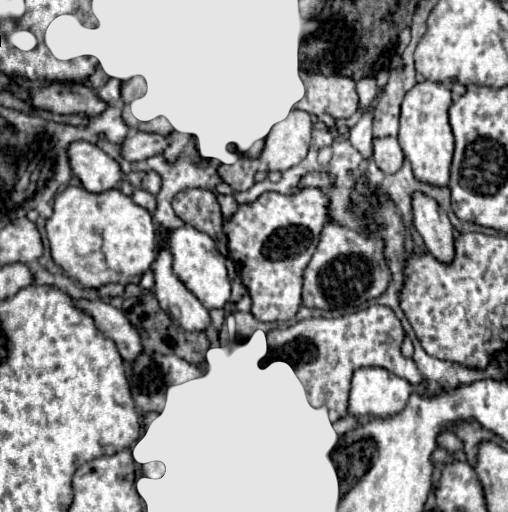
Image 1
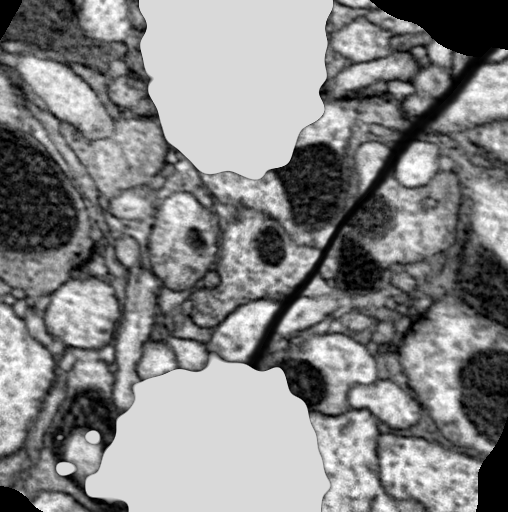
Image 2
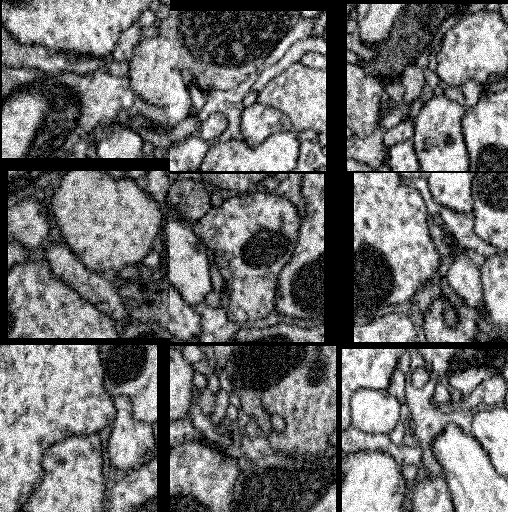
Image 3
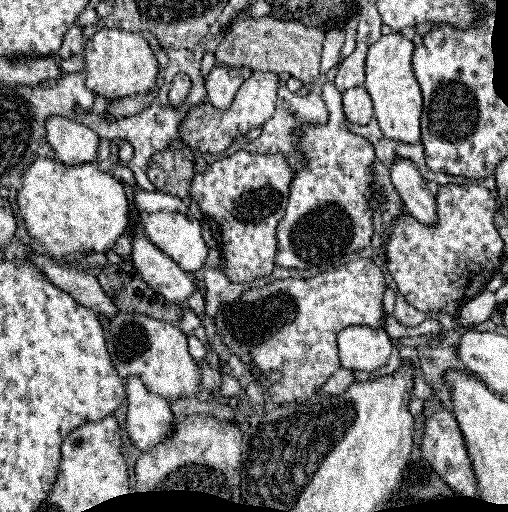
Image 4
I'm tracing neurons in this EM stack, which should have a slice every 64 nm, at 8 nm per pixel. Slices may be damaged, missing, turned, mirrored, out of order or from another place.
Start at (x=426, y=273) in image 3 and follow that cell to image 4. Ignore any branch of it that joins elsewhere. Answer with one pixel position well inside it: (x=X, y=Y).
(x=330, y=214)

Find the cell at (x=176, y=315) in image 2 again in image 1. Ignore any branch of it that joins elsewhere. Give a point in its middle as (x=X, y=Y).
(x=198, y=208)

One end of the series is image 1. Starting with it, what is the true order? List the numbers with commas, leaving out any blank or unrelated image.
1, 4, 3, 2

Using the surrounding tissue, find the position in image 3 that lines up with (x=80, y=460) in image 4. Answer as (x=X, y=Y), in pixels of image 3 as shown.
(x=60, y=476)

